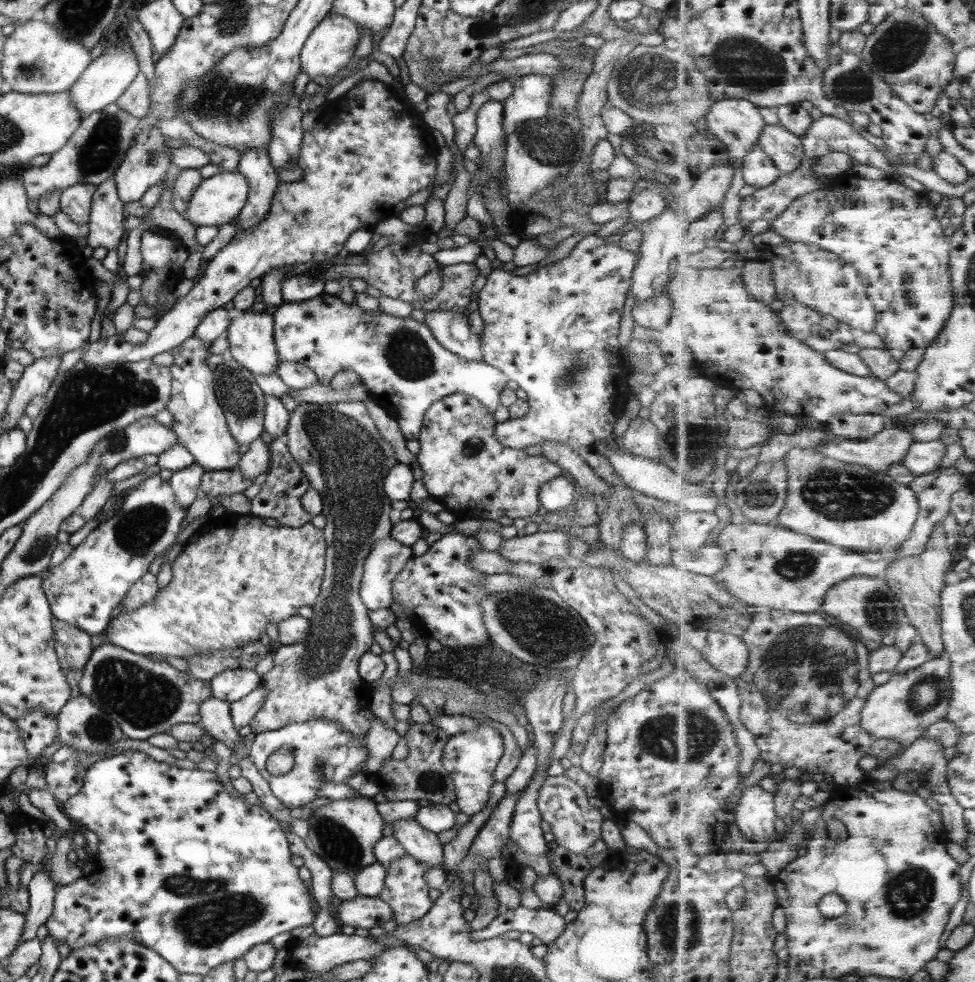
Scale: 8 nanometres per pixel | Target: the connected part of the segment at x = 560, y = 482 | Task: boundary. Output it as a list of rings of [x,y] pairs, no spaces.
[[[559,474],[539,486],[537,498],[541,508],[549,512],[556,512],[570,504],[573,494],[572,479],[568,475]]]

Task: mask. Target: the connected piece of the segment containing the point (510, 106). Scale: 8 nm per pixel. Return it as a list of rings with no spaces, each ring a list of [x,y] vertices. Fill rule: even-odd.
[[[535,73],[521,75],[510,80],[510,83],[512,86],[511,94],[508,94],[508,97],[501,102],[503,108],[503,122],[501,122],[501,131],[503,131],[503,135],[505,135],[505,140],[507,139],[507,135],[515,131],[517,126],[522,124],[524,121],[538,120],[547,114],[547,110],[549,110],[548,102],[550,99],[551,90],[550,77],[547,75],[538,75]]]

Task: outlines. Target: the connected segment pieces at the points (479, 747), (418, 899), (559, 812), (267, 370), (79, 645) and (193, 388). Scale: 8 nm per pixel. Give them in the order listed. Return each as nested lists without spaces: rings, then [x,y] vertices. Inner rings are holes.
[[[481,725],[471,732],[455,734],[445,742],[441,749],[441,762],[454,784],[455,804],[463,814],[470,817],[484,808],[489,787],[495,782],[493,769],[497,766],[503,749],[502,736],[487,725]]]
[[[403,853],[394,858],[386,868],[385,880],[382,889],[377,893],[377,898],[382,900],[390,908],[392,919],[397,925],[409,924],[421,919],[431,908],[432,901],[428,895],[428,887],[423,880],[423,874],[429,870],[430,864],[419,862],[413,856]]]
[[[545,776],[540,782],[536,794],[536,807],[543,822],[550,826],[557,846],[565,847],[573,854],[584,854],[596,840],[600,839],[600,828],[603,817],[598,808],[587,801],[588,796],[566,776]]]
[[[245,309],[227,325],[227,353],[253,374],[270,374],[279,364],[272,339],[272,314]]]
[[[61,621],[55,622],[53,630],[55,654],[63,676],[72,670],[79,676],[92,652],[90,635]]]
[[[195,335],[189,336],[173,351],[173,363],[168,366],[171,379],[171,396],[167,402],[167,412],[171,414],[170,429],[176,440],[192,454],[195,464],[204,471],[227,470],[235,467],[238,445],[232,440],[221,408],[214,392],[213,373],[207,366],[207,350],[210,344],[204,344]]]

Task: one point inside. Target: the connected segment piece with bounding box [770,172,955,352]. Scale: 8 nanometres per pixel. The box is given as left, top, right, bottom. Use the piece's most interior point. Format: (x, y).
(891, 233)

